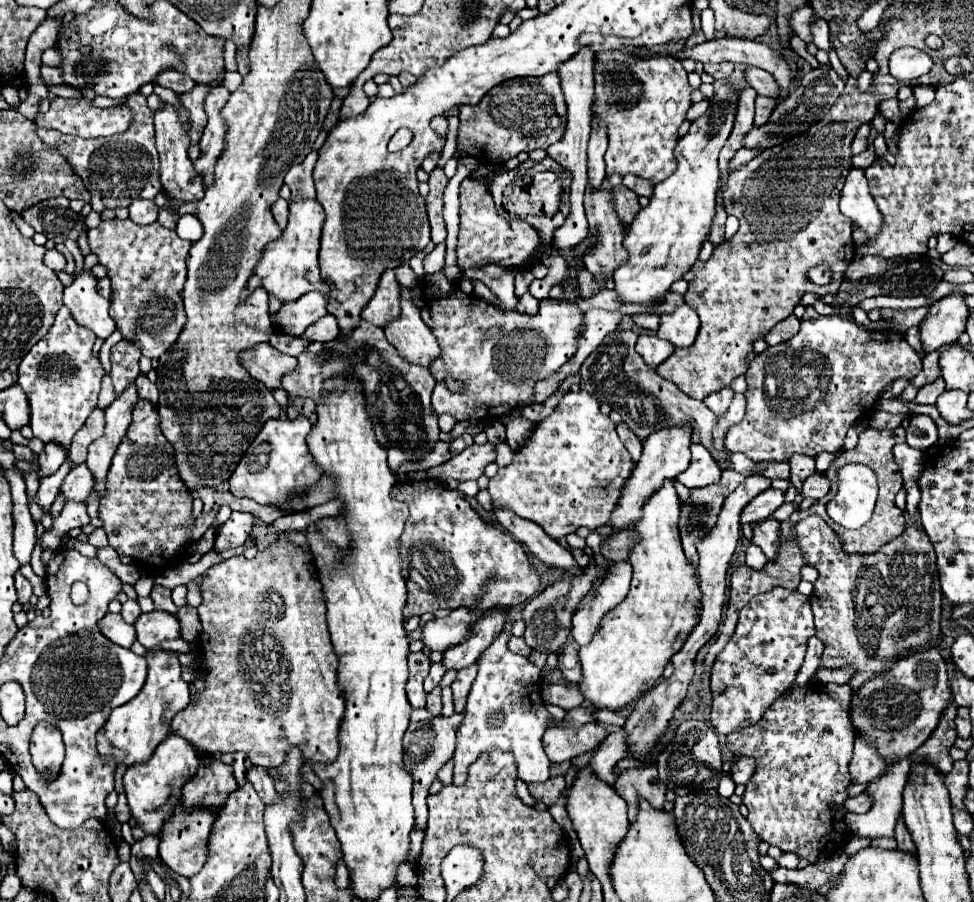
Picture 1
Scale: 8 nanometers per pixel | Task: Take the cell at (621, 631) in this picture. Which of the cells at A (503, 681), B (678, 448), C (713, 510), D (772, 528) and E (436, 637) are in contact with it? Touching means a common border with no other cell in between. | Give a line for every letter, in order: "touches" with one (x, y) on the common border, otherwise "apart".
A: apart
B: touches (647, 499)
C: touches (680, 539)
D: apart
E: apart

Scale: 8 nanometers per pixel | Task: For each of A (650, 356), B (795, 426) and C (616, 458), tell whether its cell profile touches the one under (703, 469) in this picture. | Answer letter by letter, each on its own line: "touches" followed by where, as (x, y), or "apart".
A: apart
B: apart
C: apart

